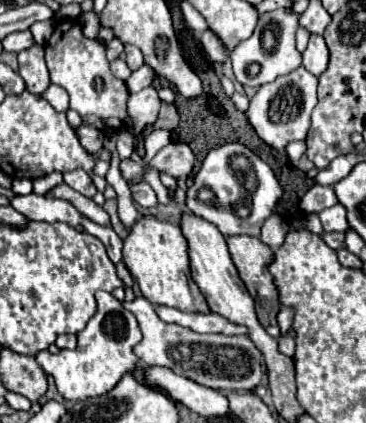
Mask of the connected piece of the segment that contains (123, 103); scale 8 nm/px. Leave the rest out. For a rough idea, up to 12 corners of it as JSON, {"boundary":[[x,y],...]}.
{"boundary":[[57,21],[45,43],[51,83],[83,125],[123,125],[129,91],[105,45],[79,21]]}

